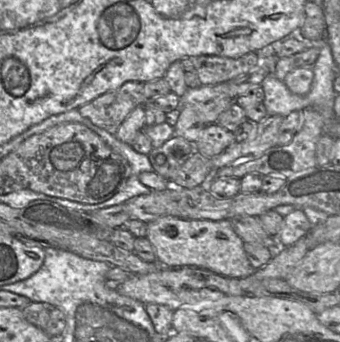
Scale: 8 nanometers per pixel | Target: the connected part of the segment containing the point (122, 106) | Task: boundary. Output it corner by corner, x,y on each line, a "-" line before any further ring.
127,82
115,91
105,93
94,100
80,106
79,113
89,119
95,126
115,135
126,117
137,107
144,107
144,83

